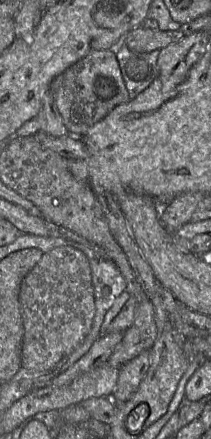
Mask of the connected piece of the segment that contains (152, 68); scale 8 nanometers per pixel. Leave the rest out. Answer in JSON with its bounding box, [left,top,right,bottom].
[114,41,160,99]

